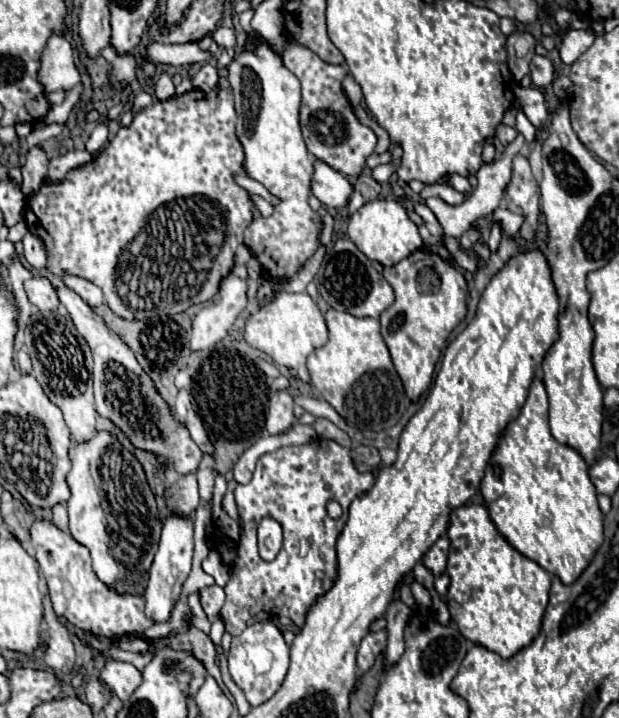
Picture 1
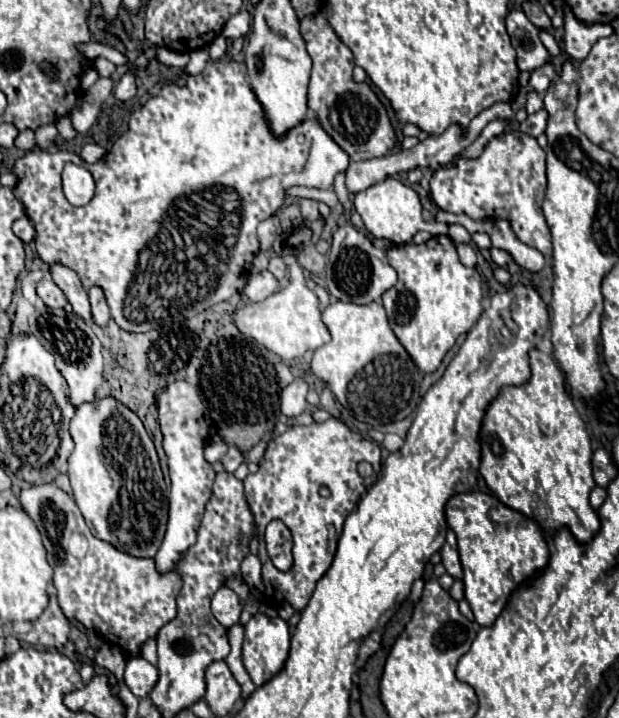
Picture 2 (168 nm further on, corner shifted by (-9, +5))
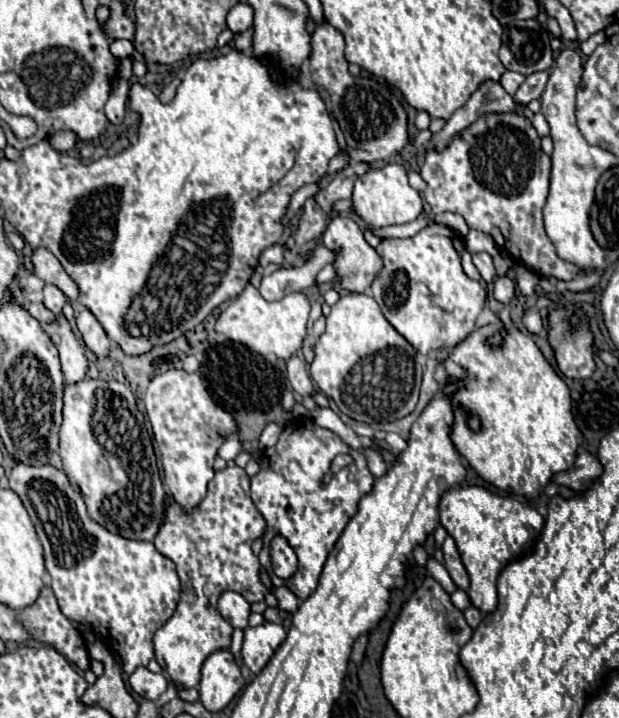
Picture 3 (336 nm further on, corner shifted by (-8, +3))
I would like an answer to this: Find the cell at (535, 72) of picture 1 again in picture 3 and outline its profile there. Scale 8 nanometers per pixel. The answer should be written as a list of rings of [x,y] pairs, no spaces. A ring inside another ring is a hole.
[[[538,71],[538,73],[532,73],[526,77],[526,81],[520,85],[520,89],[516,91],[514,99],[522,105],[530,103],[532,99],[538,99],[546,87],[546,81],[548,81],[548,73],[546,71]]]

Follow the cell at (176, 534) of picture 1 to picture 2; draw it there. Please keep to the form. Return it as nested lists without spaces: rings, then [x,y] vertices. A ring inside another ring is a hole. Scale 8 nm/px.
[[[175,381],[169,387],[161,389],[159,395],[159,423],[163,431],[163,449],[169,457],[169,475],[171,475],[171,489],[169,489],[169,523],[163,545],[155,555],[155,565],[159,573],[175,571],[175,563],[183,559],[183,551],[191,547],[197,539],[199,523],[203,519],[203,511],[207,499],[211,497],[211,487],[215,481],[215,471],[211,463],[203,457],[203,447],[207,443],[211,423],[203,415],[203,401],[195,387],[187,381]]]

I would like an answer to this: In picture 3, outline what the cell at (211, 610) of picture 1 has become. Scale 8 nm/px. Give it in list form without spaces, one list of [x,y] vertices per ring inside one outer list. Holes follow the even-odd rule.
[[[234,591],[222,593],[222,597],[218,601],[218,611],[232,627],[238,627],[238,629],[248,627],[250,603],[240,593],[234,593]]]

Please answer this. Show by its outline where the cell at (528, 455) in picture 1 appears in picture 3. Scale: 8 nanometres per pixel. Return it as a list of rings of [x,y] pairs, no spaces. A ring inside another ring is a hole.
[[[488,323],[474,329],[450,351],[450,355],[444,359],[444,369],[446,381],[442,391],[450,397],[454,411],[454,425],[450,427],[452,443],[484,481],[506,493],[534,499],[544,491],[544,485],[552,481],[554,473],[570,469],[576,449],[582,443],[582,435],[572,415],[570,389],[544,359],[536,343],[520,329],[506,327],[502,323]],[[498,331],[504,331],[504,337],[502,345],[494,347],[488,343],[488,339]]]

